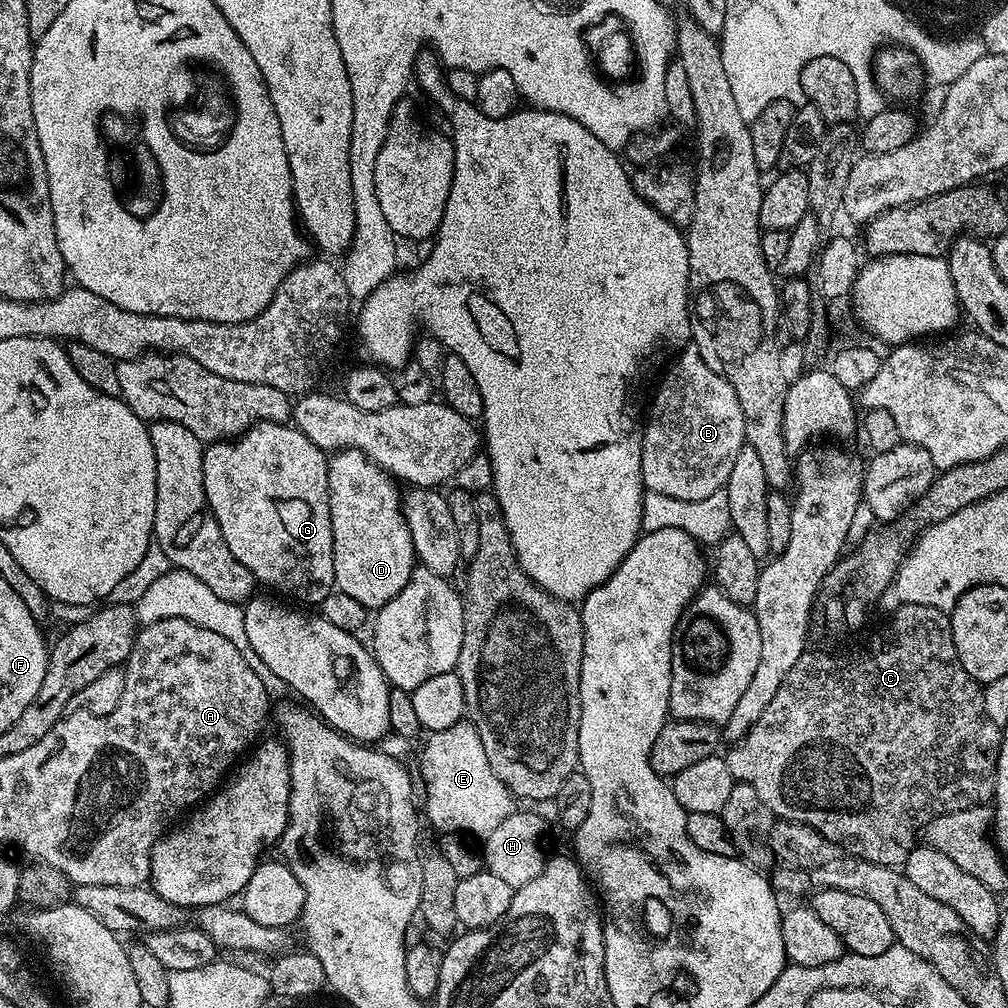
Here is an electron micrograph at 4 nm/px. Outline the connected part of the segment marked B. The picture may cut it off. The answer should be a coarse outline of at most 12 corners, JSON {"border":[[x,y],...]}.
{"border":[[697,348],[643,425],[649,492],[698,502],[727,485],[744,419]]}

